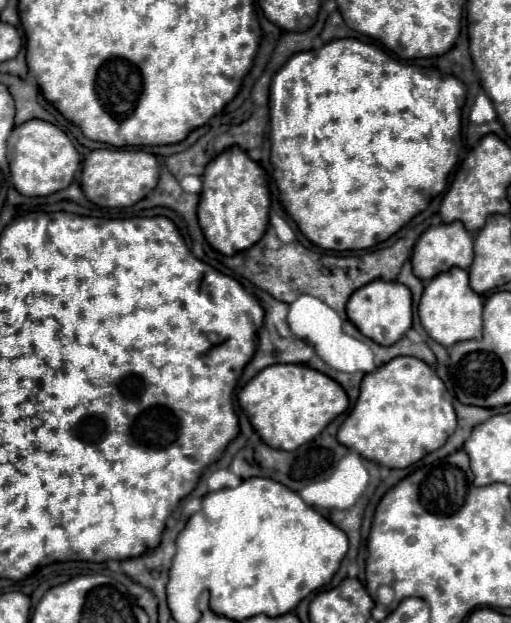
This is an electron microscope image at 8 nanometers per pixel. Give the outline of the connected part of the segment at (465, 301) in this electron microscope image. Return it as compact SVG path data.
M449 269L427 281L419 303L419 319L431 339L449 347L459 341L481 337L483 327L483 297L469 289L469 273L465 269Z

